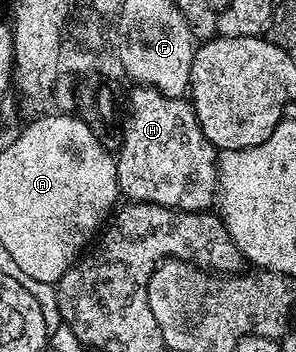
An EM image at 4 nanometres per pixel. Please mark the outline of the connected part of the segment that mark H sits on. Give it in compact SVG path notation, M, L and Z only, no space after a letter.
M145 85L133 88L128 97L128 122L124 125L124 150L118 153L118 176L125 198L149 201L167 209L187 209L190 213L208 211L218 197L218 151L202 135L191 100L167 97Z

